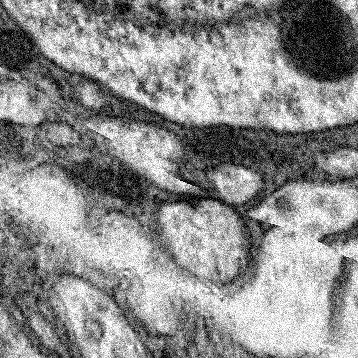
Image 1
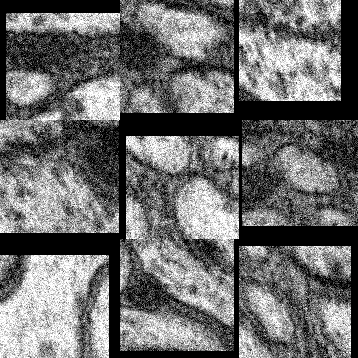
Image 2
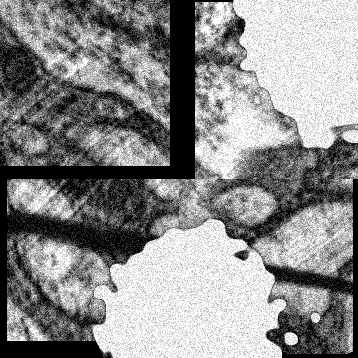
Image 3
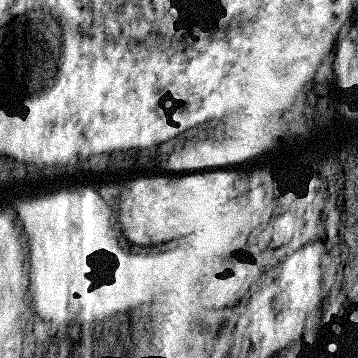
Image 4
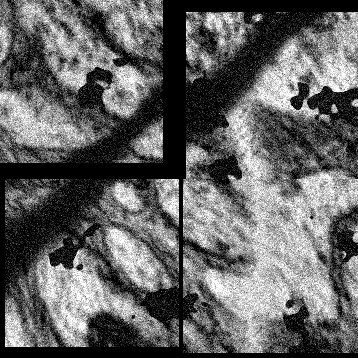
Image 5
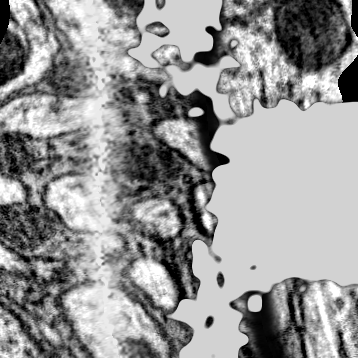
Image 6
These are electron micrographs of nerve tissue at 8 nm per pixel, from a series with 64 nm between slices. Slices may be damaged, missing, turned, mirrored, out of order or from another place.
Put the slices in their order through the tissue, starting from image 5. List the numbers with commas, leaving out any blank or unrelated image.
5, 2, 6, 1, 4, 3

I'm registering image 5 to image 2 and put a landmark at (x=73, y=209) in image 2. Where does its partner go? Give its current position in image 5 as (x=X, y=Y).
(x=279, y=61)

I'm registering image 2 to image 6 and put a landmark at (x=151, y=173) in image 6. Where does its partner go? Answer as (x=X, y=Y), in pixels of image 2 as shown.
(x=127, y=61)

